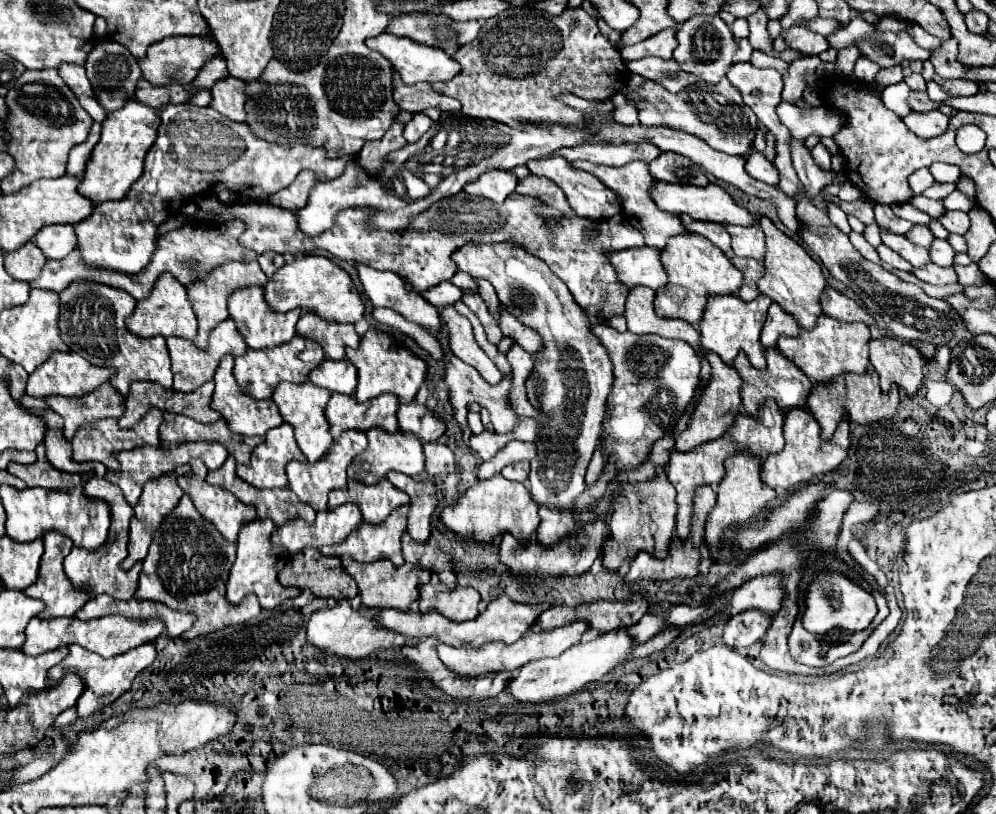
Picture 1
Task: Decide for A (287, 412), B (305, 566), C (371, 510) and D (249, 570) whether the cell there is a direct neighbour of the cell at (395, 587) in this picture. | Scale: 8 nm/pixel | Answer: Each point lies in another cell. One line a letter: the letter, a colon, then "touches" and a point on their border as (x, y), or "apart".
A: apart
B: touches (349, 575)
C: apart
D: apart

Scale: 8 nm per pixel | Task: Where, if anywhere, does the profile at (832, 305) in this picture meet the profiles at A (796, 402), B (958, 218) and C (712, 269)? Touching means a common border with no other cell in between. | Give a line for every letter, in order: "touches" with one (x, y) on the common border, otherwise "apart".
A: apart
B: apart
C: apart

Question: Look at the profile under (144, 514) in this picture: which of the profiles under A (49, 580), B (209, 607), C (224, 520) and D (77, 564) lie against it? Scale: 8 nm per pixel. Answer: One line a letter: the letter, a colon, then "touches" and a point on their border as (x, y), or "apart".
A: apart
B: touches (161, 526)
C: touches (179, 486)
D: touches (131, 566)

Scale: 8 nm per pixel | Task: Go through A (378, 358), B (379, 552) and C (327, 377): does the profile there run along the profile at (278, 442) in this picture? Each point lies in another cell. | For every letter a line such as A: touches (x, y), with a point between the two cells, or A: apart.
A: apart
B: apart
C: apart

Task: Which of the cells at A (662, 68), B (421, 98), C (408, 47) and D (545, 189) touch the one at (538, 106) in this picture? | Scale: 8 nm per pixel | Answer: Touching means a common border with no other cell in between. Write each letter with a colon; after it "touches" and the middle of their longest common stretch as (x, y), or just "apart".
A: touches (627, 68)
B: touches (447, 96)
C: touches (453, 76)
D: apart

